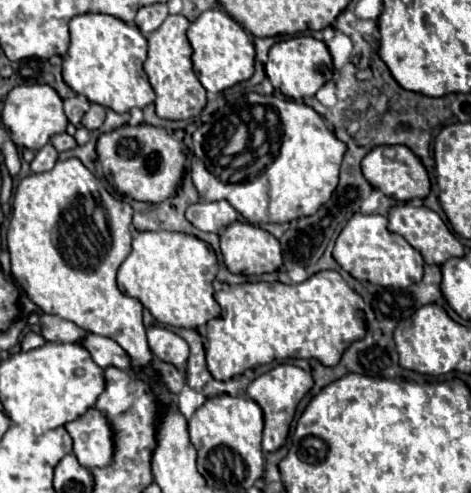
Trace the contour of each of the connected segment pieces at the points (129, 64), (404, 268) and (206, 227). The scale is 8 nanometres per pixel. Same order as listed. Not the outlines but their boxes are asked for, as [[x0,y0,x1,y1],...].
[[63,12,155,112],[333,214,423,288],[185,200,237,232]]

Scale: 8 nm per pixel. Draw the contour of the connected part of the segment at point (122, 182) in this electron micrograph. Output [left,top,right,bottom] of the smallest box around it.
[97,124,185,202]

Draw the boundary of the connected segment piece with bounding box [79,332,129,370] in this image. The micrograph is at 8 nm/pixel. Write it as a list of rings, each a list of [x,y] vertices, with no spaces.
[[[87,332],[85,338],[79,340],[79,344],[91,354],[91,358],[101,368],[115,366],[115,368],[121,368],[121,370],[129,370],[129,356],[111,338],[105,338],[105,336],[97,336],[97,334]]]

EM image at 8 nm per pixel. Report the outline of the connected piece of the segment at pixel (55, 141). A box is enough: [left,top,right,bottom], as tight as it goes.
[51,132,77,152]

